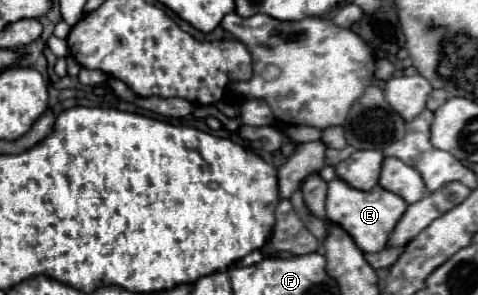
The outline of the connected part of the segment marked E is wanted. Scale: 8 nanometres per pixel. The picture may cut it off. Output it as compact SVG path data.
M334 177L328 185L326 217L330 221L336 221L340 227L344 227L364 253L378 253L388 245L390 233L394 231L396 223L404 215L406 207L408 207L408 203L402 197L398 197L396 193L390 193L386 189L380 189L378 185L370 191L358 191L358 189L352 189L350 185L346 185L344 181L340 181L338 177Z

